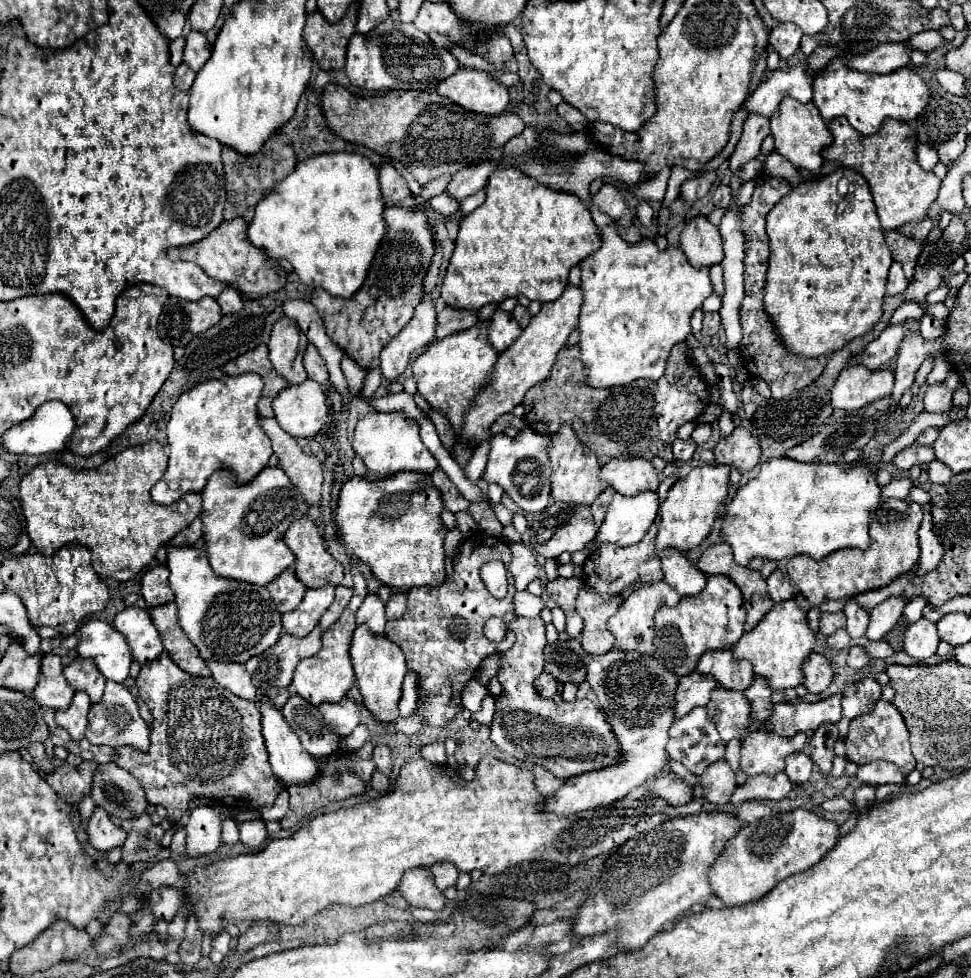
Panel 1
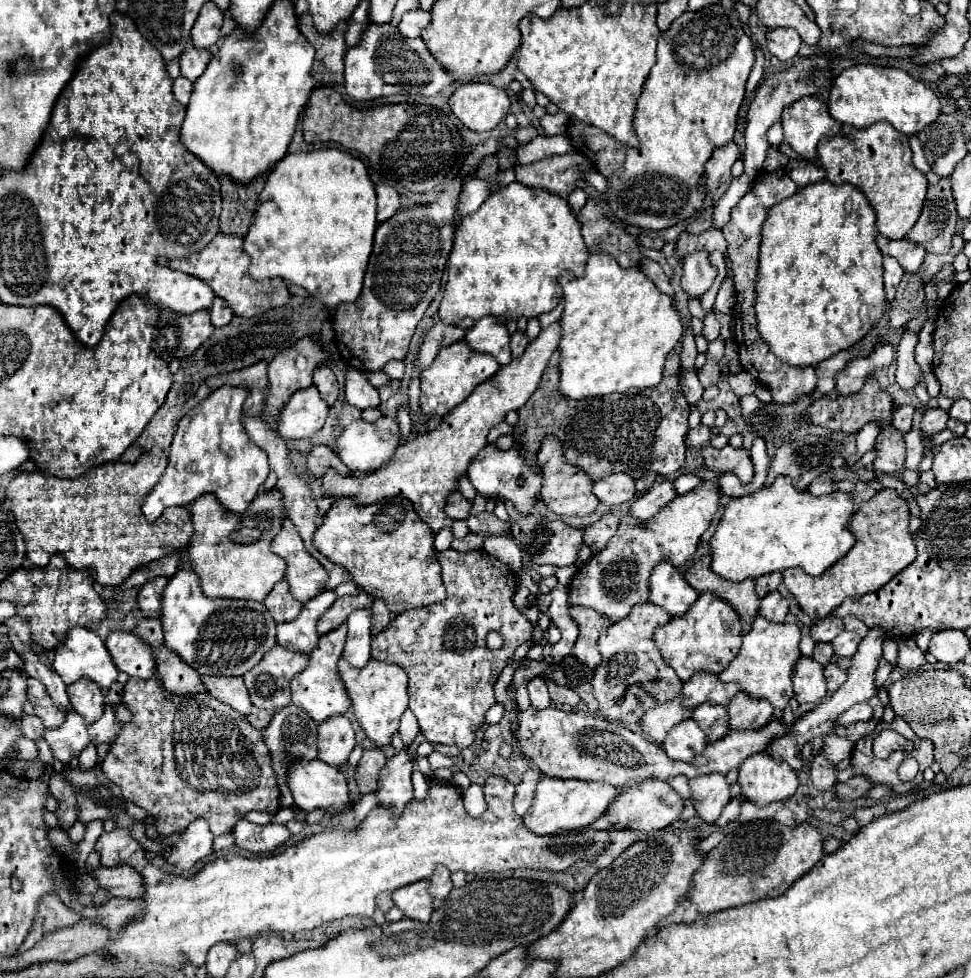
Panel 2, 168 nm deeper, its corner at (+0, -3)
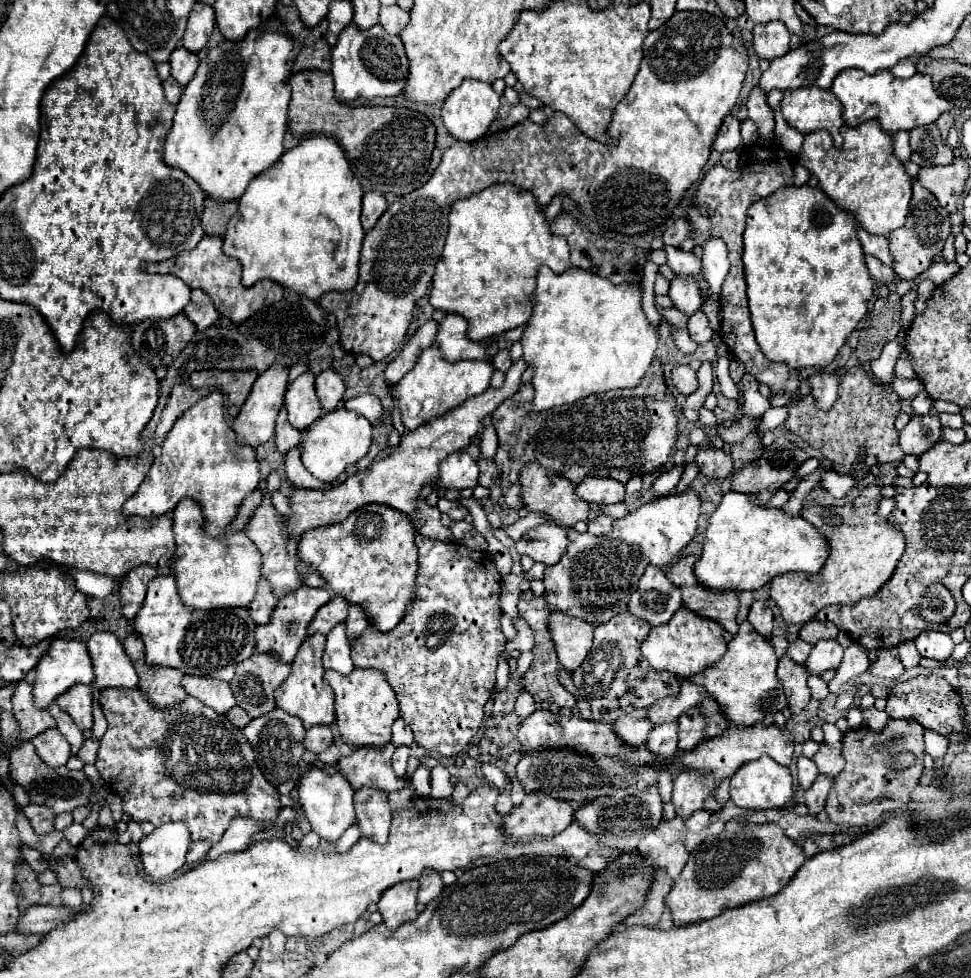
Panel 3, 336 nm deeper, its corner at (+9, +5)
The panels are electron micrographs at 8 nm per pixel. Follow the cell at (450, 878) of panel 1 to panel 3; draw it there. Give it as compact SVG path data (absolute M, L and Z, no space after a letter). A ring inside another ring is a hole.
M432 869L424 871L424 875L420 877L418 901L420 901L420 903L428 903L428 901L432 901L434 897L440 895L442 887L444 887L444 883L442 883L442 877L440 877L438 871L432 871Z

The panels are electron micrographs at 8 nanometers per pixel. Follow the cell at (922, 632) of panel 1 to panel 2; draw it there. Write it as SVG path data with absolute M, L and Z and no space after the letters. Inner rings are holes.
M913 637L901 639L899 641L899 655L897 655L897 667L903 671L909 669L919 669L921 665L925 665L925 653L917 647Z

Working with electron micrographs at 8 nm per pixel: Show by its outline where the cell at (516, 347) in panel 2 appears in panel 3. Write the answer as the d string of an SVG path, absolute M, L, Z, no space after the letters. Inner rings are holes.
M502 349L502 351L498 351L498 353L496 353L496 357L492 359L492 363L494 363L494 367L496 367L496 369L500 369L502 373L506 373L506 369L512 365L510 351L504 351L504 349Z

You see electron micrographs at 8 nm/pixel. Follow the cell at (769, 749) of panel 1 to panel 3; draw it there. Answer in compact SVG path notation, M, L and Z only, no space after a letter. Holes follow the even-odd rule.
M760 757L756 761L744 763L730 781L730 799L738 807L746 809L770 809L784 807L792 801L792 773L788 767L772 761L770 757Z

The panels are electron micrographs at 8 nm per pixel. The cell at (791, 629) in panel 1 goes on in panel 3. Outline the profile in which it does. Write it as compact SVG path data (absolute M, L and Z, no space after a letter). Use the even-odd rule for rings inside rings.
M744 621L738 633L728 643L722 659L712 667L704 669L702 673L694 675L692 681L708 689L708 693L722 705L722 711L726 711L732 723L748 727L756 721L762 721L768 713L776 713L786 707L786 695L780 679L776 677L776 665L778 657L770 639L756 633L750 621Z

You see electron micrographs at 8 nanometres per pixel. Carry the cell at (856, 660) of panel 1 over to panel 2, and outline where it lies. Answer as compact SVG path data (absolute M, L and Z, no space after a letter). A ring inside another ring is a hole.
M829 663L829 665L825 667L825 679L827 679L829 693L835 693L835 691L845 683L847 675L845 675L845 671L839 669L835 663Z

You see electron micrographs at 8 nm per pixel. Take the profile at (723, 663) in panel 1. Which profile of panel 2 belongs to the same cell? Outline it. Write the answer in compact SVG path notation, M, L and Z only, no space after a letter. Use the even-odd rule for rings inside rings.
M701 671L683 685L681 701L689 709L695 709L697 705L703 705L703 703L725 707L725 705L729 705L729 699L733 699L733 695L737 695L737 691L739 691L739 687L735 683L723 683L723 681L719 681L717 675Z

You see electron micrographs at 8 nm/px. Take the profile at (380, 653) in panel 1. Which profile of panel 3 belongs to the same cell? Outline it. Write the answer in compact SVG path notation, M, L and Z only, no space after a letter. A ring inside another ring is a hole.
M356 667L350 675L342 675L338 671L326 671L326 681L334 689L336 695L336 723L338 733L346 743L352 743L356 747L360 745L376 745L382 747L384 743L390 743L392 723L400 717L398 713L398 699L392 691L384 671L376 669L360 669Z

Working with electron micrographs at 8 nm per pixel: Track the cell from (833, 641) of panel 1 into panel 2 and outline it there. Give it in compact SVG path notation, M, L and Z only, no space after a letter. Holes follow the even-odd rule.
M817 643L811 657L813 657L817 663L827 665L827 663L833 659L833 645L831 645L831 643Z

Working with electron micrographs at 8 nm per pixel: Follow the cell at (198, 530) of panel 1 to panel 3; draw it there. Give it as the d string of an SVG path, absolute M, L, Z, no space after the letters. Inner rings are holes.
M76 571L74 579L76 579L76 587L88 597L106 597L120 585L120 577L116 579L90 571Z

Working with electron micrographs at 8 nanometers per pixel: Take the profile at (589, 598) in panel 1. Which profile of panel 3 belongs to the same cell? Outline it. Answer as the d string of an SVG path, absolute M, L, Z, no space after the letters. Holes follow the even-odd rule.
M554 611L550 615L548 627L562 667L568 671L578 669L592 647L594 625L584 619L566 615L562 611Z

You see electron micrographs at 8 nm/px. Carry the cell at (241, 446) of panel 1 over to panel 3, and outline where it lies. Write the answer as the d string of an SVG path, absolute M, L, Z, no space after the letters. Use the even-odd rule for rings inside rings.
M212 391L176 419L174 427L162 443L160 457L156 455L150 473L138 491L124 503L124 515L154 517L176 507L182 497L192 497L204 513L204 529L216 537L234 519L244 497L258 487L260 469L256 451L238 443L236 433L224 419L224 395Z

